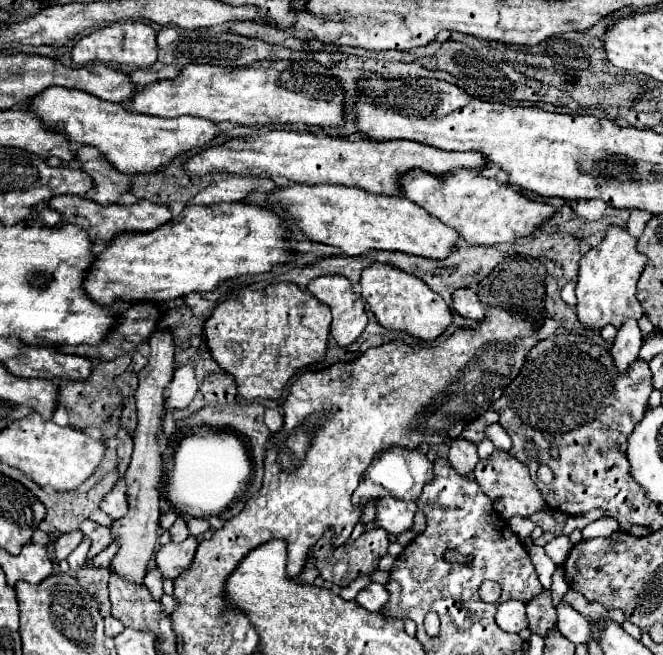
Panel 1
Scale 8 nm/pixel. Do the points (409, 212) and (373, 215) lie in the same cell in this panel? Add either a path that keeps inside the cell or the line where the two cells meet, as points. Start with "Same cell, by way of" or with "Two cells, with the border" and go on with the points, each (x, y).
Same cell, by way of (376, 222)

